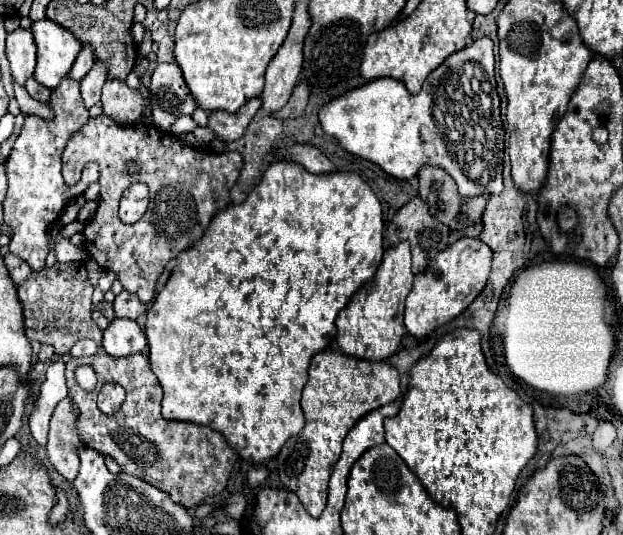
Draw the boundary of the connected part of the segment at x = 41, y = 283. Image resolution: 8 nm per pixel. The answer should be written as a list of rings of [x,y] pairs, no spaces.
[[[56,262],[52,268],[44,266],[32,272],[30,278],[20,282],[18,298],[24,306],[24,324],[28,340],[54,346],[56,354],[66,354],[70,346],[82,338],[90,338],[96,344],[102,342],[102,330],[92,322],[92,292],[94,286],[88,280],[82,262]]]

